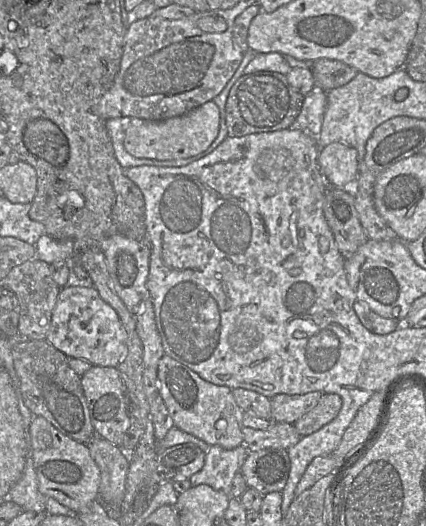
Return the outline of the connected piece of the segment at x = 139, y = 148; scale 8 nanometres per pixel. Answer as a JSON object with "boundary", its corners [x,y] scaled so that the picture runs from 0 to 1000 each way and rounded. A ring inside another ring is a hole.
{"boundary":[[[488,192],[425,221],[383,230],[352,230],[312,222],[293,253],[291,281],[319,300],[366,304],[441,300],[488,283],[507,264],[514,243],[514,205],[502,192]]]}

